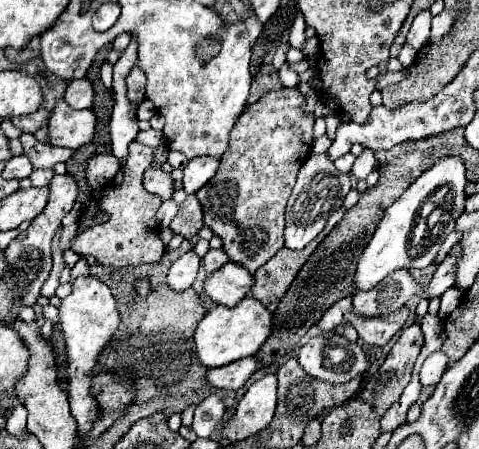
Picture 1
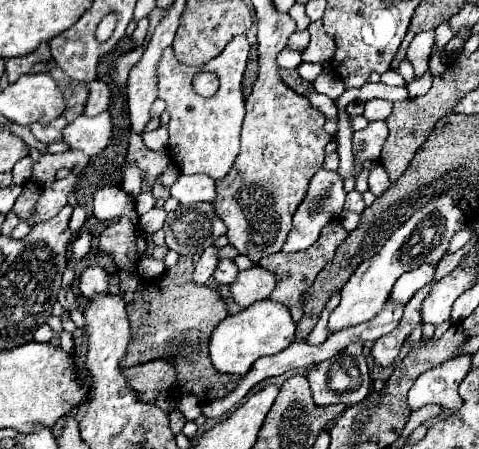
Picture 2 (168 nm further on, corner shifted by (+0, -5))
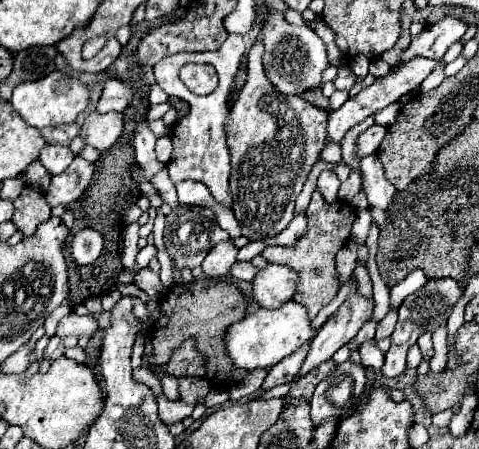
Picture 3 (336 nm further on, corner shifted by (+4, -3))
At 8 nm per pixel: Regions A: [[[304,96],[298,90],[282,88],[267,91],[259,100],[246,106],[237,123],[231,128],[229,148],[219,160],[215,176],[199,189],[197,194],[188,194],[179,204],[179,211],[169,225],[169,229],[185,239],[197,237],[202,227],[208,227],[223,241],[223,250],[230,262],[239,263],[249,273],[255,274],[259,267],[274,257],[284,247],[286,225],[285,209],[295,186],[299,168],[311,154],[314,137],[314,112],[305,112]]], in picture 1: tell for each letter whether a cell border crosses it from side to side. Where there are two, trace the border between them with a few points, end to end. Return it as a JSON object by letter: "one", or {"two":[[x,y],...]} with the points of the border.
{"A":{"two":[[196,194],[195,196],[202,207],[205,225]]}}

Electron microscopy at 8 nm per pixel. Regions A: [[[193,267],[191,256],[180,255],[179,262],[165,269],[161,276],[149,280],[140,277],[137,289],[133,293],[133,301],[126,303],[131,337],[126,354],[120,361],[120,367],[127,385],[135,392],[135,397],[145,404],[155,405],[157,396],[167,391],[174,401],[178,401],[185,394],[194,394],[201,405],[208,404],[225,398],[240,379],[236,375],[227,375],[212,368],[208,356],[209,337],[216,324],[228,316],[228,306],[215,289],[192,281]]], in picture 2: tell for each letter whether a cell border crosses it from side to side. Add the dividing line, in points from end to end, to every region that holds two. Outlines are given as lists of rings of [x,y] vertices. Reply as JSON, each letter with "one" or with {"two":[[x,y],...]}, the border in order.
{"A":{"two":[[121,368],[155,359],[168,360],[174,369],[175,380],[167,390]]}}

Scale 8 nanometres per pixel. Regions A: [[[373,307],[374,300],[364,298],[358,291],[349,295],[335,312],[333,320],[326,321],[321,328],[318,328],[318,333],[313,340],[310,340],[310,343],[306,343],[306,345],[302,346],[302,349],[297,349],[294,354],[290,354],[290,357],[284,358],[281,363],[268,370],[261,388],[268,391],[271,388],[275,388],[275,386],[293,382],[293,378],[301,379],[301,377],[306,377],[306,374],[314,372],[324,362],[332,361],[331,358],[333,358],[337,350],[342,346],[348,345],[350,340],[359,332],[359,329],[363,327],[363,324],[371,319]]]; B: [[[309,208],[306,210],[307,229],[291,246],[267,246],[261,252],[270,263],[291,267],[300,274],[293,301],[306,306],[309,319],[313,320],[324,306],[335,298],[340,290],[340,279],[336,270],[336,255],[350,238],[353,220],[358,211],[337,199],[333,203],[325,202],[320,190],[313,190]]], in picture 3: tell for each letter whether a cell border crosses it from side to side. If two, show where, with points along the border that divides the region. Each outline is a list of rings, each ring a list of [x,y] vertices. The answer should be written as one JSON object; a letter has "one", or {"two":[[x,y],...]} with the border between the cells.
{"A":{"two":[[310,343],[307,346],[303,361],[296,371],[296,377]]},"B":"one"}

